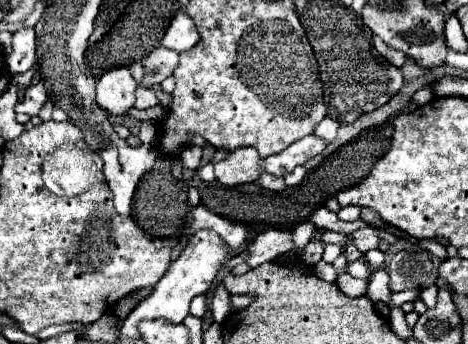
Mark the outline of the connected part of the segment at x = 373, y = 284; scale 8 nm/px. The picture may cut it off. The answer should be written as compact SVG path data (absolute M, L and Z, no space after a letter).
M374 268L372 270L372 280L368 286L368 294L374 302L376 300L384 300L386 304L390 304L390 290L388 290L388 272Z

